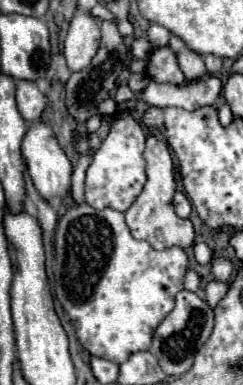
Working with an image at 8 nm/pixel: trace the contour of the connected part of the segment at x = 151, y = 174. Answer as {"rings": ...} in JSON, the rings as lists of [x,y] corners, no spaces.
{"rings":[[[150,134],[146,138],[144,158],[146,158],[148,182],[146,182],[142,194],[126,210],[126,224],[128,224],[134,238],[142,238],[142,240],[150,242],[150,246],[156,248],[156,250],[166,250],[166,248],[172,248],[172,246],[178,246],[178,248],[186,250],[194,244],[194,226],[192,226],[190,220],[180,218],[174,212],[174,206],[172,206],[172,196],[174,196],[174,190],[176,190],[174,164],[172,164],[168,144],[164,142],[162,136]]]}

